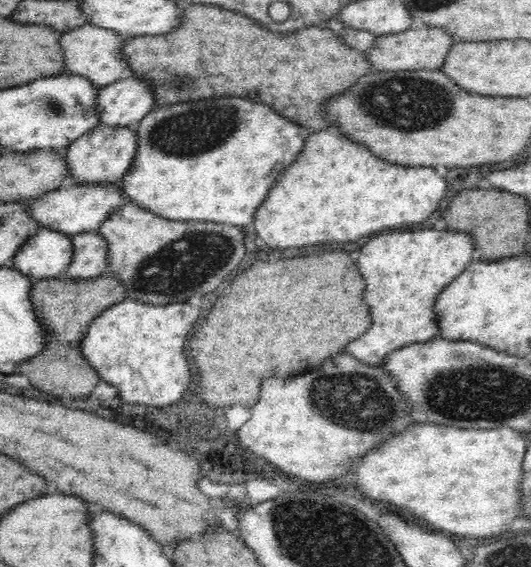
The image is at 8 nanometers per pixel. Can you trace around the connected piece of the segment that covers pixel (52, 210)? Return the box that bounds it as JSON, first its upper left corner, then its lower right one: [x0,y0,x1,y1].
[30,182,126,235]

